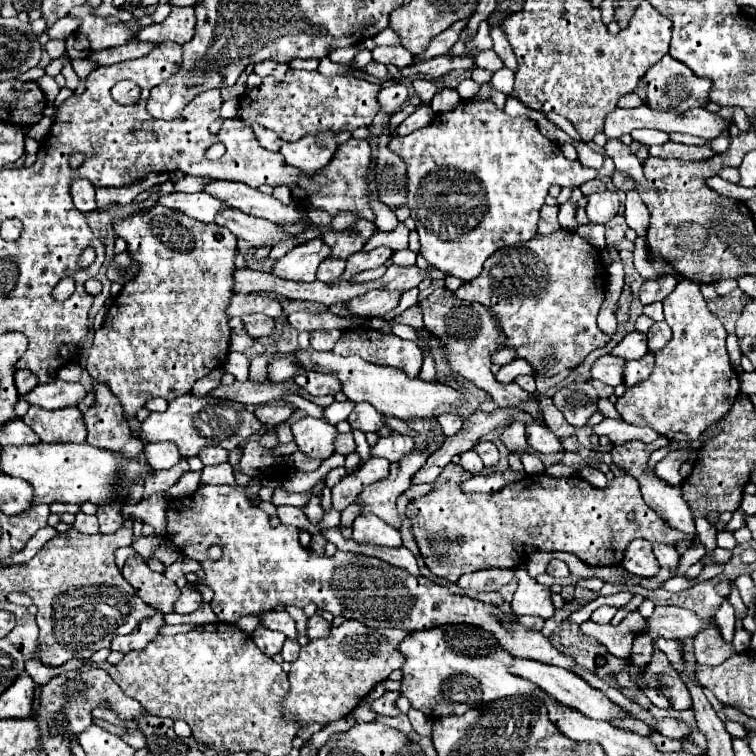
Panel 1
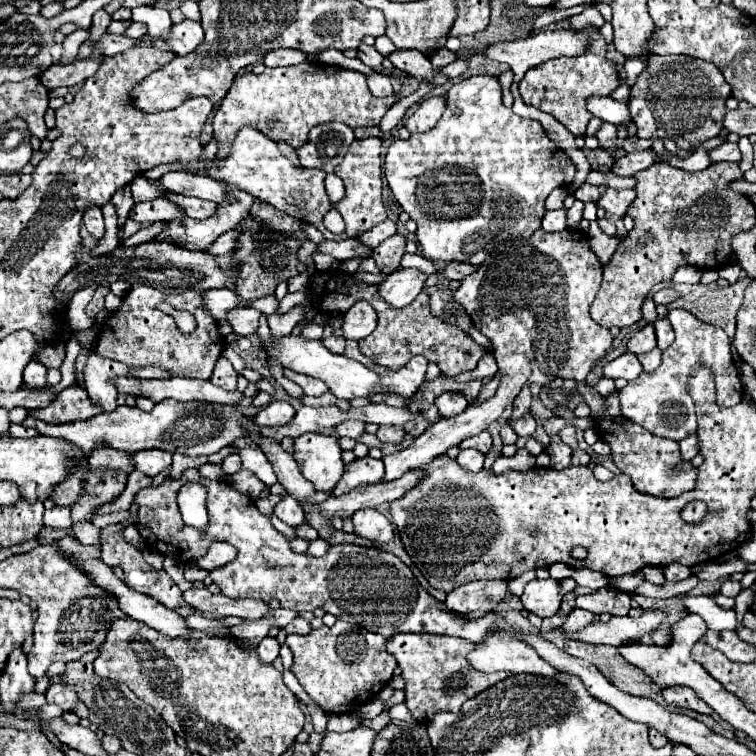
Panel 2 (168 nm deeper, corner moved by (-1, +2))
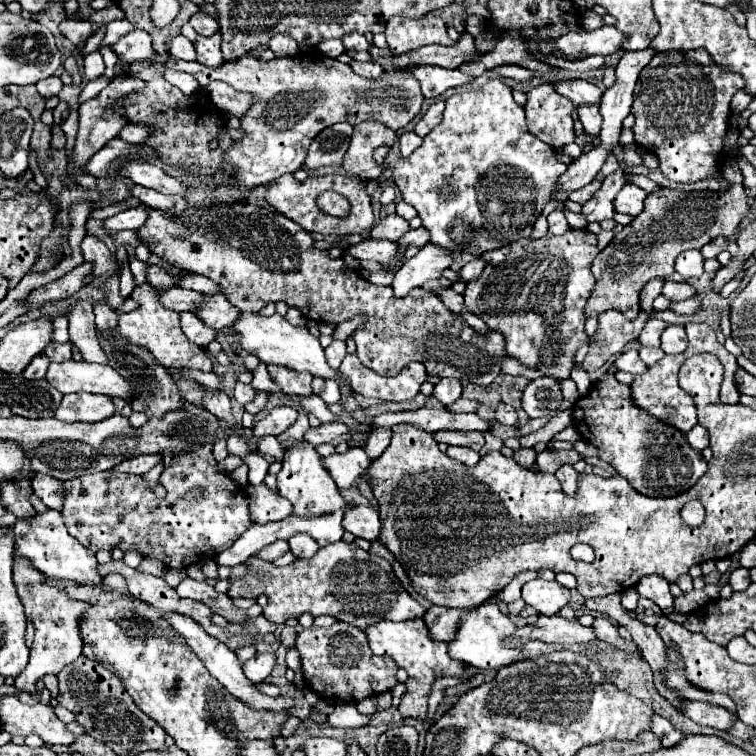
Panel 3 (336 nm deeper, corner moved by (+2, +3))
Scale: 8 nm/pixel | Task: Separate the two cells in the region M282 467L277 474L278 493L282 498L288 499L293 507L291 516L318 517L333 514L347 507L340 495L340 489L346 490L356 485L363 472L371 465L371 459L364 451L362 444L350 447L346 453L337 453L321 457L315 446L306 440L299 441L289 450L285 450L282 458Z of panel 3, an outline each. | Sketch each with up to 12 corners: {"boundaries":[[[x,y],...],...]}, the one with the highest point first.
{"boundaries":[[[315,446],[285,450],[277,490],[291,516],[347,507]],[[362,444],[322,457],[339,490],[356,485],[371,459]]]}

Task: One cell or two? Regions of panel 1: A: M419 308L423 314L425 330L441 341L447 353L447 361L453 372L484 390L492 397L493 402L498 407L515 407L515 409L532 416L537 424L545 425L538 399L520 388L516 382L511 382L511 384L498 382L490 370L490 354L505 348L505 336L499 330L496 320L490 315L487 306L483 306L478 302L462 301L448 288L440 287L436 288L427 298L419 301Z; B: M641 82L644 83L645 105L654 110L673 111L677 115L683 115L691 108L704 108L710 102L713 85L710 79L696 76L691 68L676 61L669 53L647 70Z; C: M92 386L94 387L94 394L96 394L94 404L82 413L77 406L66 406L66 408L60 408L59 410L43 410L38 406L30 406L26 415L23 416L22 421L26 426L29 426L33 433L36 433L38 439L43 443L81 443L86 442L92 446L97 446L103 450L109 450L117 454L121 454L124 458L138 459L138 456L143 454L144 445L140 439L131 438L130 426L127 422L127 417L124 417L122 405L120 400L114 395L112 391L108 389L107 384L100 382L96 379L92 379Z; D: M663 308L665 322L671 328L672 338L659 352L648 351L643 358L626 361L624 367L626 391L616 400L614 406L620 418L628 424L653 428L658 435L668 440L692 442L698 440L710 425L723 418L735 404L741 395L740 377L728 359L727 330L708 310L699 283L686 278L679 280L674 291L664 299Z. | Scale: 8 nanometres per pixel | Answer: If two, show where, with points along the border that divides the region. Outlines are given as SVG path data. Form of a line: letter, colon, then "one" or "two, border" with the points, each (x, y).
A: one
B: one
C: two, border (83, 413), (82, 416), (86, 429), (85, 441)
D: two, border (655, 353), (651, 372), (641, 381), (626, 387)

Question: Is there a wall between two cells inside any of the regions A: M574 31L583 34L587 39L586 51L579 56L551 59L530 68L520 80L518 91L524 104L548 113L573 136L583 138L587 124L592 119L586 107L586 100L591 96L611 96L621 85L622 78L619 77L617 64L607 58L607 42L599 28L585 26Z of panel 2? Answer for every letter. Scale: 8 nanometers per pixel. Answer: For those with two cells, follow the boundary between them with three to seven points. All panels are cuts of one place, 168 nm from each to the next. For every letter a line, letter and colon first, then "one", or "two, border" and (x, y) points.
A: one

